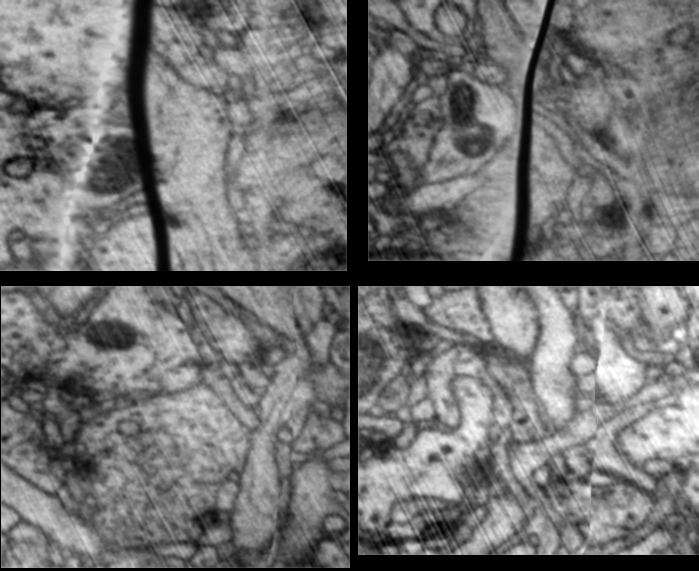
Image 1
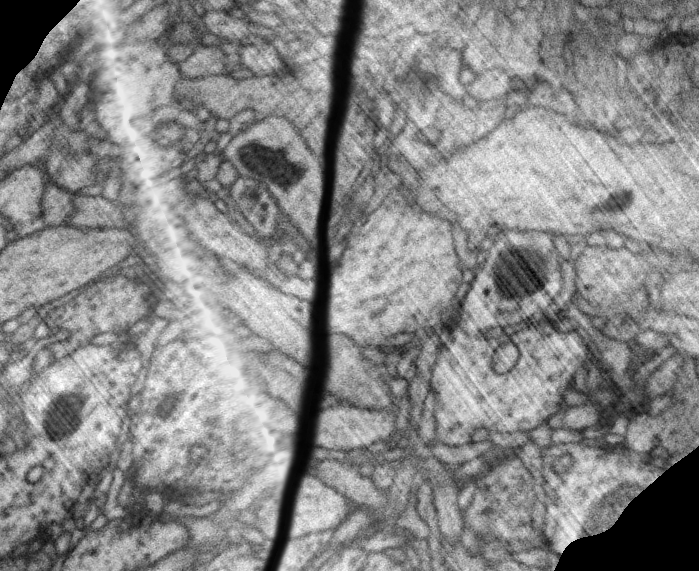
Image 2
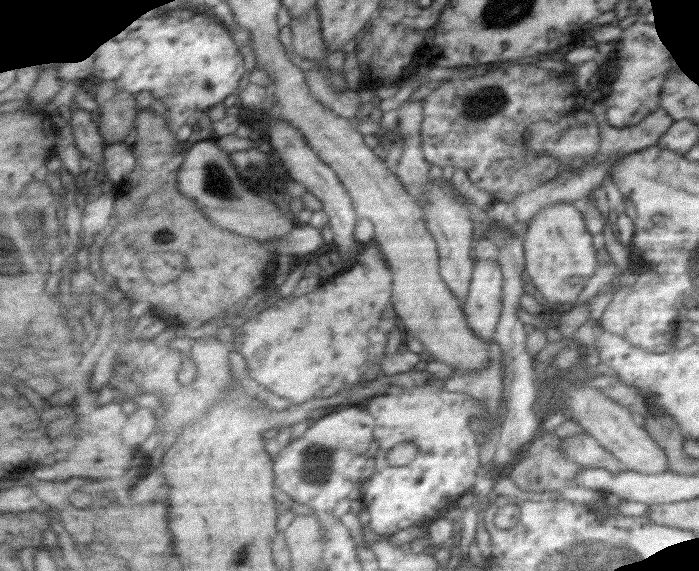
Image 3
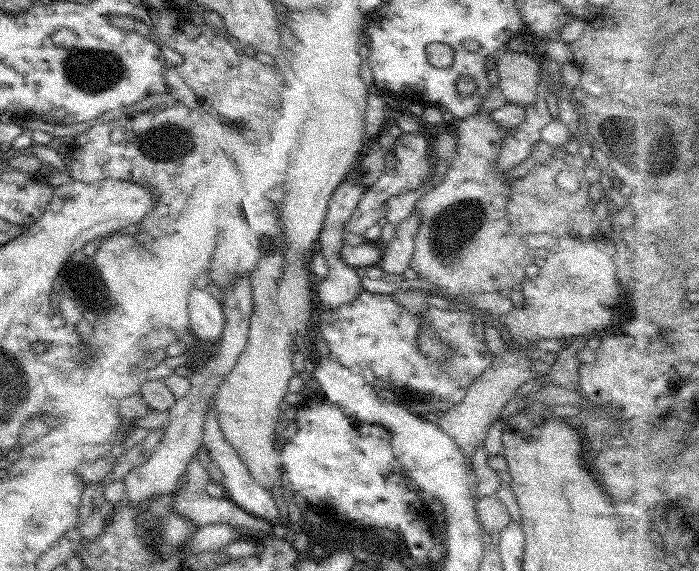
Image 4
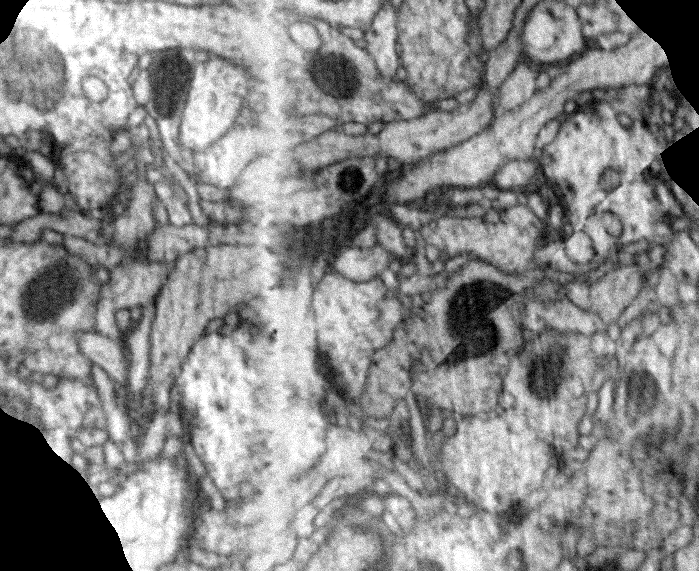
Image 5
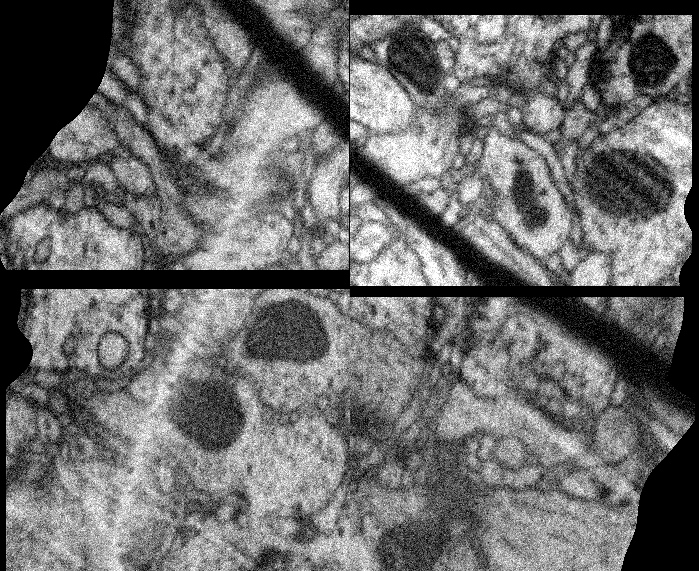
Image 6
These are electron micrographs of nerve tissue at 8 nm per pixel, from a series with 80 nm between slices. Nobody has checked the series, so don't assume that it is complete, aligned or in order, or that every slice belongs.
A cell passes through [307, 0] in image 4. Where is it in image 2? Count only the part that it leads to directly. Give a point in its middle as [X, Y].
[17, 199]

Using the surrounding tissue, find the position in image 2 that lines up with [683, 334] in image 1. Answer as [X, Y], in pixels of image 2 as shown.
[369, 350]

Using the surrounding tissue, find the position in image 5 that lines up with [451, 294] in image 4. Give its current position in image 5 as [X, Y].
[437, 348]

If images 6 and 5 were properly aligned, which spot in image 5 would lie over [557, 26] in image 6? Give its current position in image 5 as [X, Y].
[40, 120]

